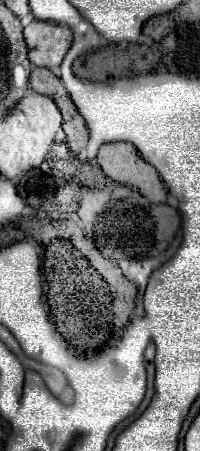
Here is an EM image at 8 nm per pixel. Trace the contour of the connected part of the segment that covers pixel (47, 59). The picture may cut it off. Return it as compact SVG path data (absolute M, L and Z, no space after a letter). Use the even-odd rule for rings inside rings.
M32 20L24 28L24 38L30 62L46 68L60 66L72 44L72 32L68 26L42 20Z

